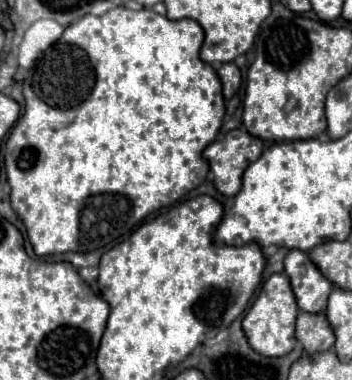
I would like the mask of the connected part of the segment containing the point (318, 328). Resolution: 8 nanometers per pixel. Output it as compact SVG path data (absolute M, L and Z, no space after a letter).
M299 313L297 325L295 325L295 337L303 347L303 355L307 355L307 357L327 351L335 343L333 329L329 327L325 315Z

